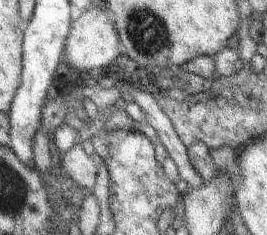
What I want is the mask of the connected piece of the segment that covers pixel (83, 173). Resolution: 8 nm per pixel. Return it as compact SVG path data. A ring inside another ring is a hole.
M74 145L73 148L62 155L65 174L72 177L83 187L93 189L98 180L98 166L102 160L98 155L88 154L82 145Z

